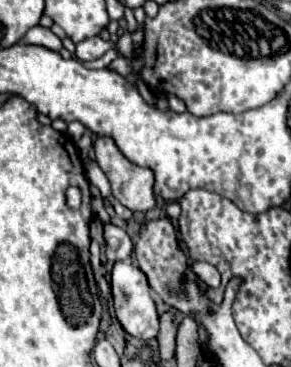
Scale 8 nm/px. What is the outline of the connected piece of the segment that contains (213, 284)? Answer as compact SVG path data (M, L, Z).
M193 262L193 272L209 286L209 288L217 288L221 284L221 276L217 272L217 268L213 268L211 264L205 264L205 262Z

